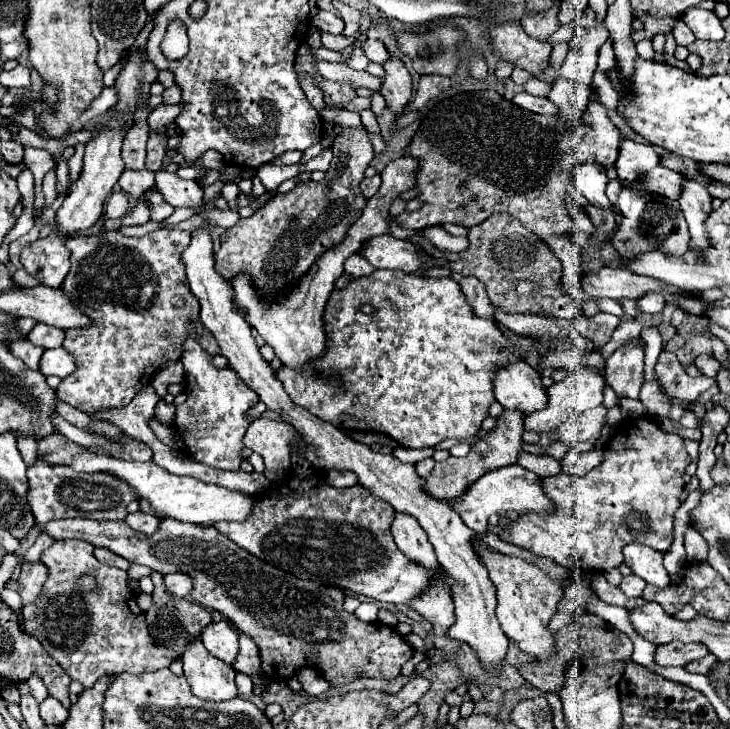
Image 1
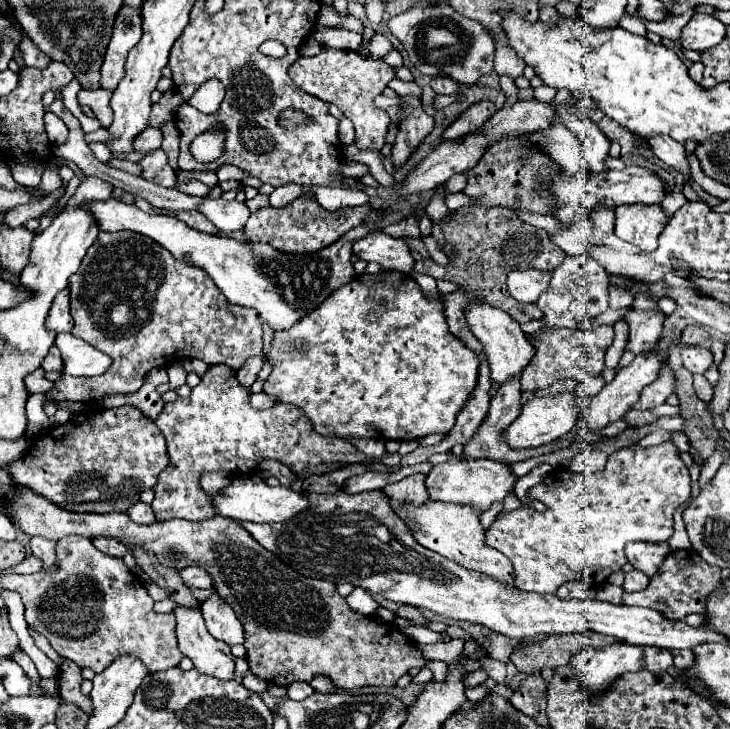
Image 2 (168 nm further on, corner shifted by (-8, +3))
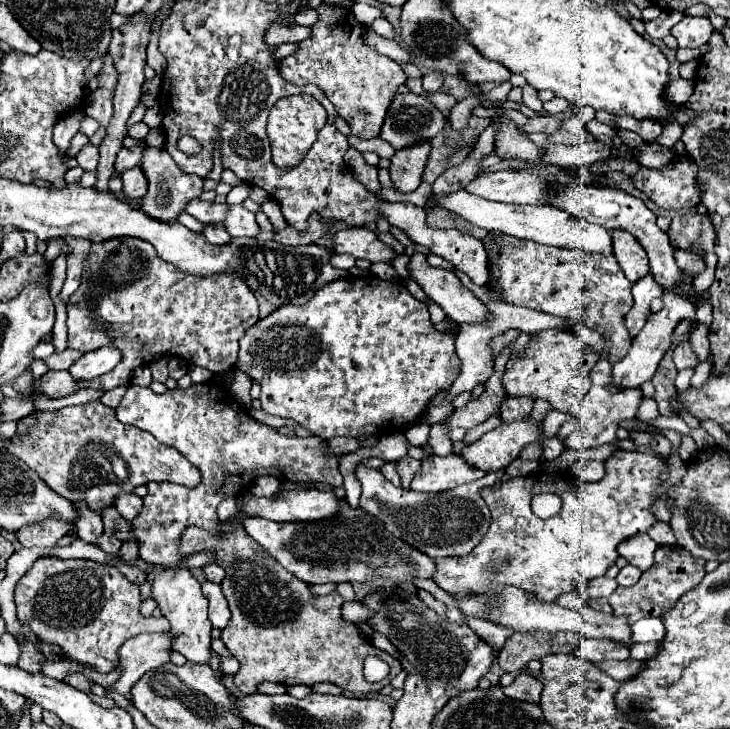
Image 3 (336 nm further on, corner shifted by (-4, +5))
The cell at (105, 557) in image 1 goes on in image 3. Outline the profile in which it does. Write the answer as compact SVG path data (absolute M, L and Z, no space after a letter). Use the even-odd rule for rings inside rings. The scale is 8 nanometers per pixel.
M74 503L76 509L80 511L80 519L76 521L76 533L82 541L86 543L96 543L102 533L104 533L104 525L102 525L102 517L96 515L94 511L88 511L88 507L84 507L82 503Z

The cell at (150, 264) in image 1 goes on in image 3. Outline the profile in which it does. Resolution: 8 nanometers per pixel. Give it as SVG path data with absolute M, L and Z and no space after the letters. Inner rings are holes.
M114 237L114 239L106 239L102 243L92 243L90 251L88 251L88 257L84 261L84 273L82 273L82 283L80 287L72 293L70 301L68 301L68 347L72 349L98 349L98 347L116 347L120 353L122 353L122 361L106 375L98 377L98 379L92 379L92 381L74 381L69 371L48 371L48 375L44 375L44 379L40 379L40 383L36 383L36 387L52 397L52 399L58 399L58 397L66 397L66 395L72 395L74 391L78 389L86 389L86 387L92 387L92 389L98 389L98 391L108 391L108 389L114 389L114 387L120 387L120 385L130 385L132 381L132 373L142 367L142 365L150 365L158 355L172 355L172 357L180 357L182 361L190 363L190 365L198 365L198 367L206 367L208 371L212 371L214 375L218 373L226 373L230 371L234 365L236 365L236 359L238 359L238 341L244 337L244 333L258 321L258 303L256 303L256 297L252 295L252 291L248 291L248 287L244 287L244 281L242 279L236 279L234 275L216 275L216 279L204 279L204 277L196 277L196 275L184 275L182 271L176 271L176 267L172 267L170 263L164 263L160 259L160 255L156 253L156 249L142 241L142 239L136 239L136 237Z

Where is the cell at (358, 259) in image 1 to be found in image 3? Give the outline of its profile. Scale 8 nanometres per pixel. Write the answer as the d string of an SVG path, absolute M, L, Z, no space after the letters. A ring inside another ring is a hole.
M333 254L330 262L333 267L349 270L355 266L356 259L348 254Z

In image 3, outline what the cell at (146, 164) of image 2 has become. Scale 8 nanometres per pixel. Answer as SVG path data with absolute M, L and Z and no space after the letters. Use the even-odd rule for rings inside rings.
M140 165L126 169L120 177L122 177L122 183L124 183L122 191L124 191L126 197L144 197L146 195L148 179L146 179L146 175L144 175Z

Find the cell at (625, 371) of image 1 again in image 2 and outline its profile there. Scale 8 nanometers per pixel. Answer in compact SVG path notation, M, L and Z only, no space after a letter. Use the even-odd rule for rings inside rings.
M636 297L630 311L624 315L624 321L630 329L626 349L632 353L646 353L662 335L664 313L652 297Z

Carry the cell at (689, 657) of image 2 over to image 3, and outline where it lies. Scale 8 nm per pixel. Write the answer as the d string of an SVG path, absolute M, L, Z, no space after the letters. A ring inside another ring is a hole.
M652 641L652 643L638 643L636 647L632 647L630 655L632 655L632 659L646 661L646 659L652 659L654 655L658 655L658 651L660 651L660 643Z

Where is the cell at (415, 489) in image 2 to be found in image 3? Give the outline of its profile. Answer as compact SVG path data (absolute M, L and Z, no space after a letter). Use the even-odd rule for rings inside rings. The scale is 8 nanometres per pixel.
M404 457L398 461L398 473L400 473L400 481L402 481L402 487L408 489L410 487L410 481L414 479L416 471L420 469L420 461L418 459L412 459L412 457Z

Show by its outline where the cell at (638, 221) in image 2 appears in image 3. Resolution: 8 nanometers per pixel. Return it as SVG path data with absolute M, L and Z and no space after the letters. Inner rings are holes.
M612 231L612 245L616 251L616 261L630 281L636 281L648 273L648 255L640 241L628 231Z

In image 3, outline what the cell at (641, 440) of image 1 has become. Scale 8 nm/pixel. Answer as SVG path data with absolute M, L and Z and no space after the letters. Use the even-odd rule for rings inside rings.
M614 451L610 459L606 459L606 475L596 481L580 481L576 477L564 479L562 475L548 473L532 473L526 477L508 479L500 485L500 489L486 487L482 491L484 501L492 513L492 523L488 533L482 537L482 541L472 549L470 555L464 555L464 559L436 559L436 583L446 589L452 595L458 595L460 591L488 591L488 587L502 587L502 585L514 585L524 591L532 591L536 599L552 601L558 599L562 593L572 589L582 589L590 579L606 575L608 567L612 567L618 559L618 543L622 543L628 537L634 537L638 533L646 533L654 523L658 523L656 515L650 511L652 505L660 499L656 493L658 487L662 487L662 467L664 459L652 453L636 453L636 451ZM538 493L556 493L562 499L562 509L558 515L538 521L538 517L530 509L530 501Z

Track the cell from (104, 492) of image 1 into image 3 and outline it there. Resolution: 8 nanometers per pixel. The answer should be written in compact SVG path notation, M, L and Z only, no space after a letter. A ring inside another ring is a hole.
M98 401L64 407L54 413L36 411L18 421L18 431L6 447L36 471L52 491L72 503L86 501L96 513L114 505L120 493L132 493L150 481L174 481L188 487L200 481L200 471L184 455L142 429L120 423L116 411Z

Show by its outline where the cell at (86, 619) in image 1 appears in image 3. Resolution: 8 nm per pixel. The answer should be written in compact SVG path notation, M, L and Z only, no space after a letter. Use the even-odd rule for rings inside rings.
M58 557L38 559L32 565L32 569L16 583L14 601L16 601L18 619L26 623L42 641L60 645L68 657L94 667L98 673L110 673L116 667L116 651L126 639L140 633L170 631L168 619L144 617L140 613L142 597L140 597L140 587L136 583L128 581L116 567L102 565L88 559L58 559Z

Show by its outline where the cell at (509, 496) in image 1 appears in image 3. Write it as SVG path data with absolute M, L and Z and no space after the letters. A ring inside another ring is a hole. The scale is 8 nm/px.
M430 455L422 461L422 467L416 473L416 479L412 479L410 489L422 493L440 493L470 483L474 479L482 479L484 475L486 471L472 467L460 455L448 455L448 457Z

